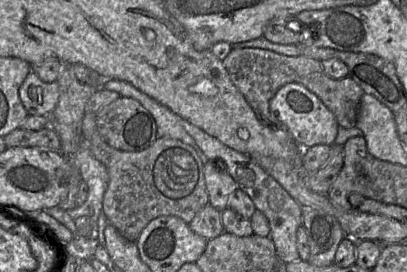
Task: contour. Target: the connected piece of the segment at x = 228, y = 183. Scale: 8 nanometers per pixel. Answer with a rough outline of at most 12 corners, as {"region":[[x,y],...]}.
{"region":[[222,160],[204,165],[209,204],[222,212],[237,183]]}

